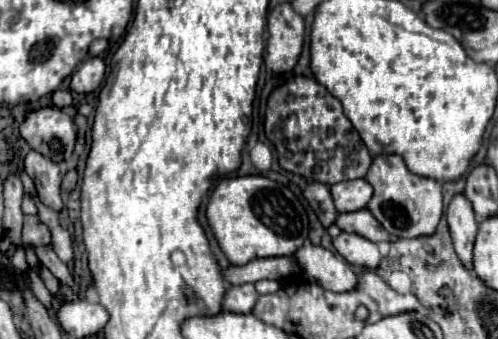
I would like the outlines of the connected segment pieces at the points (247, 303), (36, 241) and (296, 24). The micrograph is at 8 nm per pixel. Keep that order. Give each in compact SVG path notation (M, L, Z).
M253 283L237 285L225 293L223 309L229 313L251 313L257 297L259 297L259 293L255 291Z
M25 215L23 227L23 245L45 245L51 243L51 233L37 215Z
M279 3L267 17L267 31L269 39L265 65L275 75L293 71L305 41L303 17L291 7L291 3Z

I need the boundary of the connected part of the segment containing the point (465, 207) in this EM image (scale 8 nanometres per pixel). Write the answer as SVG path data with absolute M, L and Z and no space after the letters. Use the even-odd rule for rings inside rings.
M455 195L447 209L447 223L451 229L451 239L455 253L467 269L473 269L473 243L477 235L477 217L465 195Z

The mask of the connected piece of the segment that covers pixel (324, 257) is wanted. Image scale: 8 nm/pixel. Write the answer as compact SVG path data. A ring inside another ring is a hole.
M301 247L295 253L297 263L303 267L303 279L309 283L317 283L329 291L351 291L357 287L357 273L352 266L339 256L323 247Z

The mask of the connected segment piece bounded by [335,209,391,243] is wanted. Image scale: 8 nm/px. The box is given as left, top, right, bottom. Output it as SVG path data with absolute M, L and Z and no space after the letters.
M367 209L353 211L353 213L339 213L335 223L341 231L357 233L357 235L373 241L373 243L391 241L391 235L383 229L383 225L375 217L371 217L371 213Z

